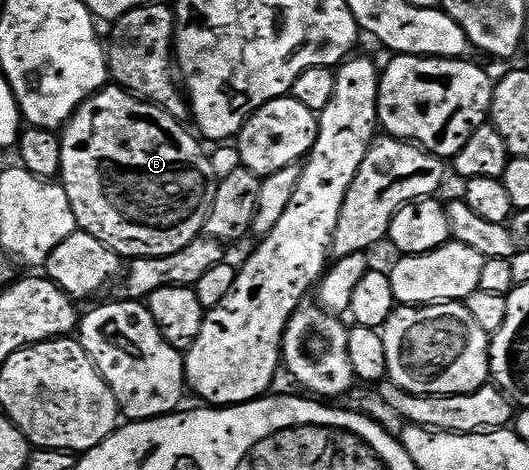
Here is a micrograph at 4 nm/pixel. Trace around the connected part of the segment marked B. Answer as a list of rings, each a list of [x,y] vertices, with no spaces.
[[[114,83],[108,84],[107,88],[99,90],[88,101],[81,103],[81,107],[63,126],[59,138],[61,143],[59,177],[65,195],[69,195],[69,207],[73,207],[76,226],[82,232],[93,235],[93,239],[101,239],[105,247],[109,247],[123,259],[173,255],[181,251],[181,247],[189,247],[189,243],[196,241],[207,228],[207,217],[213,207],[217,178],[211,166],[210,156],[206,152],[203,154],[202,147],[195,142],[196,134],[190,128],[187,130],[187,127],[184,122],[178,121],[176,117],[169,115],[161,107],[151,105],[148,101],[142,101],[140,97],[133,96],[132,93],[128,93],[126,89],[121,89]]]

